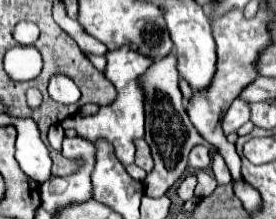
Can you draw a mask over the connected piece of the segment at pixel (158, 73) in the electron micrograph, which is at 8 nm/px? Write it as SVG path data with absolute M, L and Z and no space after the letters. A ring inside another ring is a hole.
M169 54L169 56L157 60L143 76L141 86L143 86L143 92L147 94L145 140L151 148L153 160L155 160L155 168L151 170L151 174L147 174L147 180L145 180L145 194L151 198L159 198L159 196L165 196L167 190L183 176L191 148L199 142L201 144L207 144L207 142L199 136L199 132L191 124L189 114L185 110L185 102L183 102L183 96L179 90L179 74L177 74L175 54Z

